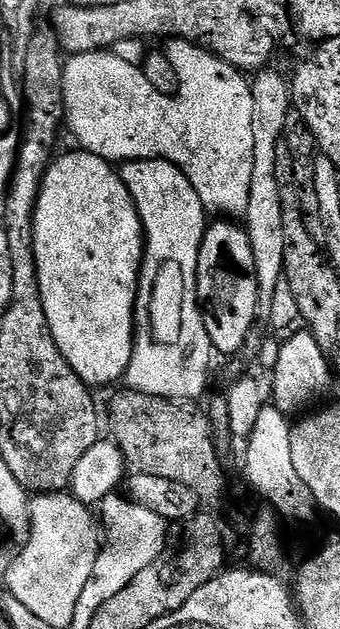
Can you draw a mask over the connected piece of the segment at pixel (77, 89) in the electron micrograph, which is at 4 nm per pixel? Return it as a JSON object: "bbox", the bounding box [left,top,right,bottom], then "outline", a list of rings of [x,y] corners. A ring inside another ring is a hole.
{"bbox":[63,37,255,219],"outline":[[[139,37],[135,39],[119,39],[119,43],[115,43],[111,51],[78,53],[75,59],[66,60],[65,74],[63,75],[63,95],[65,96],[64,124],[67,126],[67,129],[73,132],[74,139],[81,144],[78,146],[80,146],[84,152],[90,153],[91,155],[99,155],[99,159],[103,159],[104,161],[110,163],[142,161],[143,159],[169,161],[175,167],[179,167],[179,171],[183,171],[183,175],[187,175],[191,187],[195,187],[195,195],[199,195],[199,199],[203,203],[206,214],[224,215],[229,219],[244,218],[245,212],[247,211],[247,199],[251,196],[251,171],[255,167],[255,134],[253,133],[253,125],[255,123],[255,99],[253,98],[252,84],[250,84],[248,80],[245,82],[246,74],[242,72],[242,70],[236,69],[234,65],[228,65],[218,60],[213,57],[210,52],[203,52],[197,49],[193,51],[193,70],[184,68],[180,70],[181,83],[176,90],[175,96],[167,93],[160,93],[159,90],[147,80],[145,77],[145,70],[141,68],[141,66],[144,66],[147,52],[147,46],[145,45],[146,42]]]}

